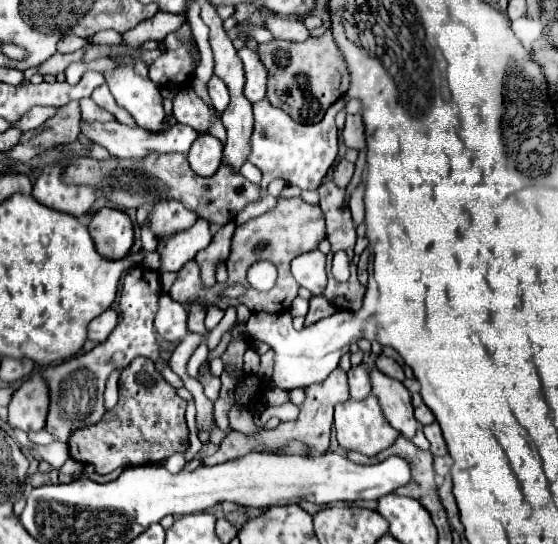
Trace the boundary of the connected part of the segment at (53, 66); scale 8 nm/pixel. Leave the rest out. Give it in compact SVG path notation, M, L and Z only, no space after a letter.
M79 49L79 51L75 51L75 53L67 53L67 55L55 53L53 57L49 57L49 61L47 61L47 63L41 63L39 67L27 69L23 75L25 75L26 80L30 80L36 73L43 76L53 75L53 77L55 77L55 75L63 73L63 71L67 69L67 65L69 65L69 63L73 63L73 61L81 61L81 59L83 59L83 55L85 55L85 49Z

